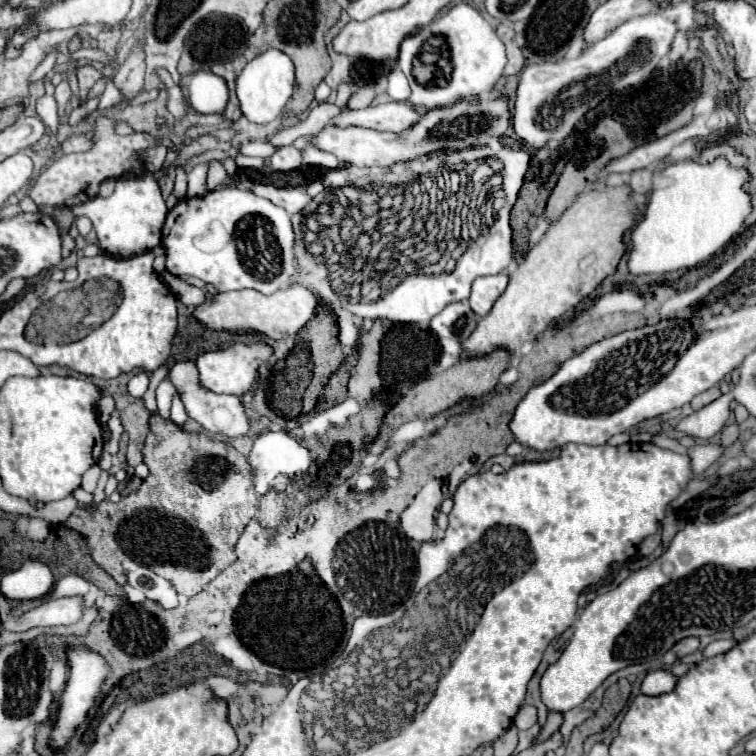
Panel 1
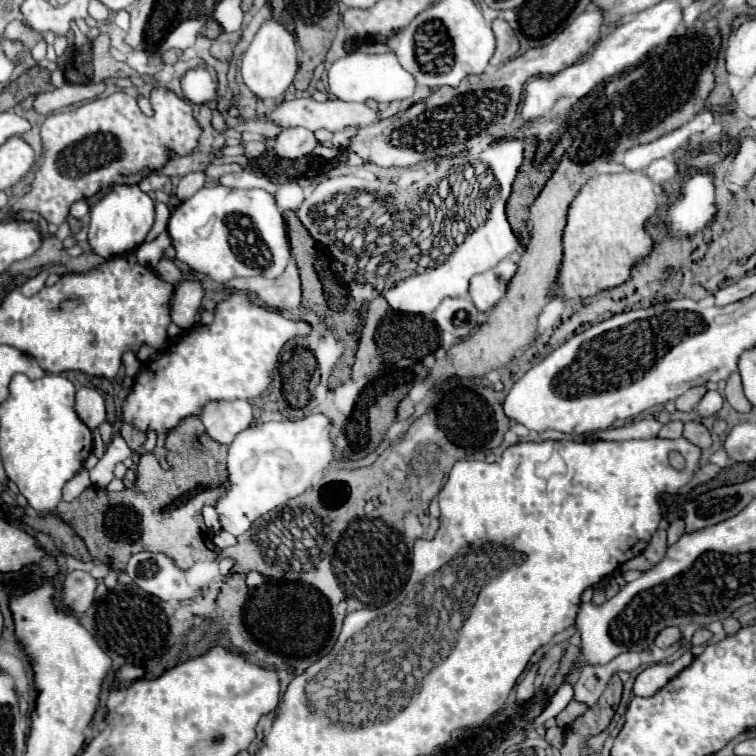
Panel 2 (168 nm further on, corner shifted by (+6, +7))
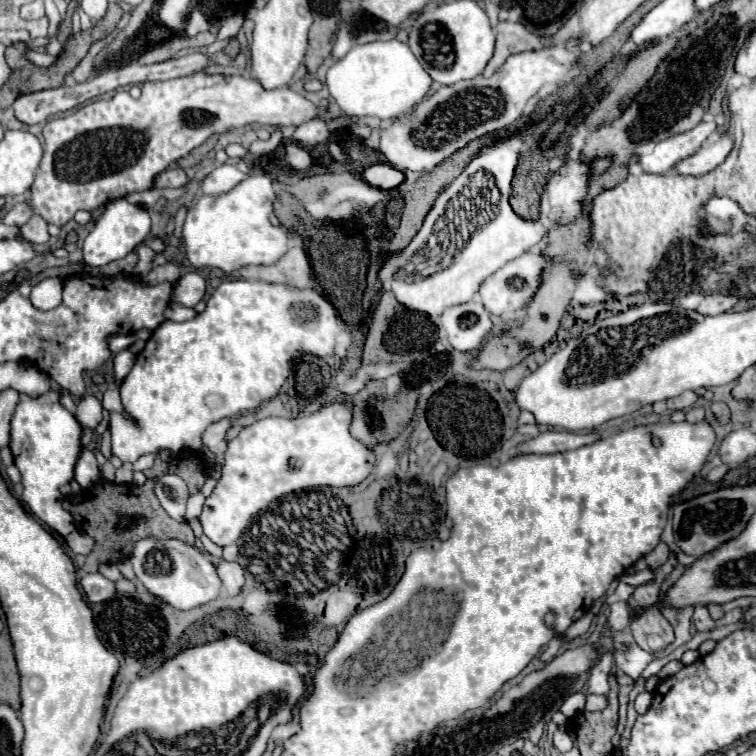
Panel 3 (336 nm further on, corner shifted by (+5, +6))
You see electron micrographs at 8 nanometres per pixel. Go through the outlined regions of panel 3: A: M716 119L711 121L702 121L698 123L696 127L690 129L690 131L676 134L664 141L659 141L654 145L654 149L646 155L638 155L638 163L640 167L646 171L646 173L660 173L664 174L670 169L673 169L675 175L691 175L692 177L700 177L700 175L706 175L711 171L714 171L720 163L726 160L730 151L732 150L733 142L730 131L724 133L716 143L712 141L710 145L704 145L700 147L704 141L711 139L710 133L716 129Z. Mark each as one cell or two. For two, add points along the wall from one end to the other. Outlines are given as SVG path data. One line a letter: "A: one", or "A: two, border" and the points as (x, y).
A: two, border (700, 149), (681, 158), (674, 167)

